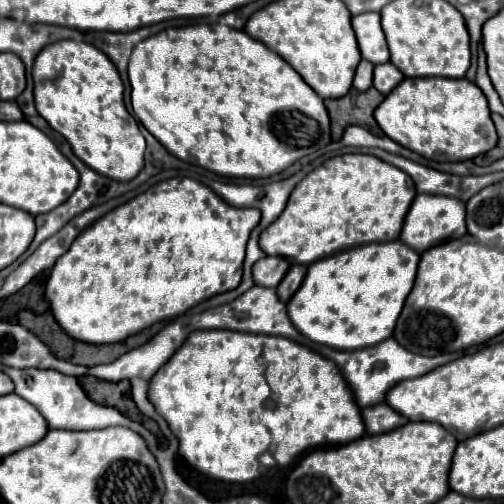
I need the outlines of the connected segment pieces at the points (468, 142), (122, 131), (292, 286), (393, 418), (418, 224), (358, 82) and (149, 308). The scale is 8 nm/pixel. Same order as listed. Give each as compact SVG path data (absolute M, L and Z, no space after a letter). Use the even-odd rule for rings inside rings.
M404 78L376 108L374 118L388 138L436 162L476 158L498 140L486 96L466 78Z
M60 40L48 44L46 48L40 50L40 54L34 60L32 80L34 80L34 100L36 100L38 114L70 142L74 154L86 166L120 182L132 180L142 170L146 142L138 122L128 114L124 106L124 98L122 98L124 86L118 76L118 70L102 50L98 50L92 44L76 42L76 40Z
M292 264L292 266L288 268L284 280L282 280L282 282L278 284L278 288L276 288L280 300L284 300L284 302L290 300L290 296L300 288L300 284L302 284L302 280L304 280L304 274L306 274L306 266L302 266L302 264Z
M374 404L368 408L362 408L362 420L366 426L366 434L388 432L388 430L398 428L400 424L408 422L404 416L394 412L388 404Z
M418 194L406 214L404 220L404 228L400 232L400 240L408 246L412 246L412 250L416 250L418 254L452 238L460 238L466 234L466 224L464 224L464 202L458 198L450 198L450 196L426 196L426 194Z
M362 60L356 68L356 76L354 76L354 88L364 92L372 86L372 70L374 66L368 62L368 60Z
M192 178L158 182L156 188L138 194L82 230L50 270L44 296L50 302L56 322L68 336L90 344L122 342L156 322L184 314L214 294L236 288L242 280L242 262L250 230L258 222L260 210L234 208Z

